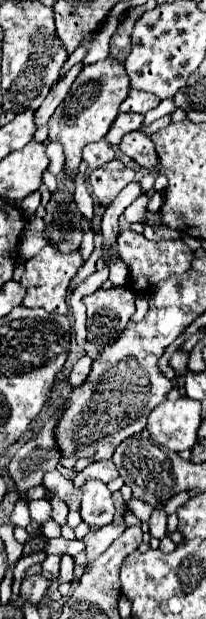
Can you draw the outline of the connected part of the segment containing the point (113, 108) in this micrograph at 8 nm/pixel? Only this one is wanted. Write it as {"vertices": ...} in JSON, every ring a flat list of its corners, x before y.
{"vertices":[[111,55,103,61,87,65,81,69,77,79,73,81,67,97,59,103,55,113,49,119,49,141,59,141,65,147,65,171,75,173,81,159,81,151,85,145,99,141,107,135,113,121,119,115,119,105,129,95,129,77,121,61]]}

